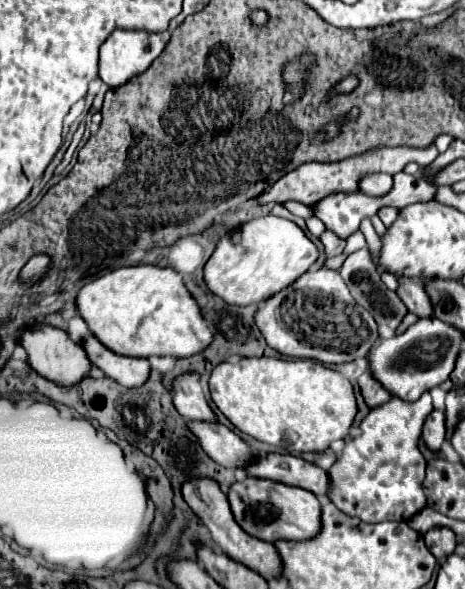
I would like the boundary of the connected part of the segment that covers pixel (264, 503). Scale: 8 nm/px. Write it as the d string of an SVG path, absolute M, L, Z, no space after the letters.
M249 476L243 482L235 482L227 496L237 524L259 540L303 542L315 538L321 532L321 504L313 492L305 492L303 488L289 488L281 482Z

